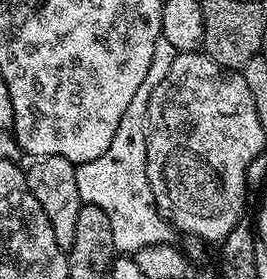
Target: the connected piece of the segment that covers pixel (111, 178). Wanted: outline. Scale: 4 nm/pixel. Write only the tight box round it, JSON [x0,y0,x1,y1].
[76,37,179,254]

